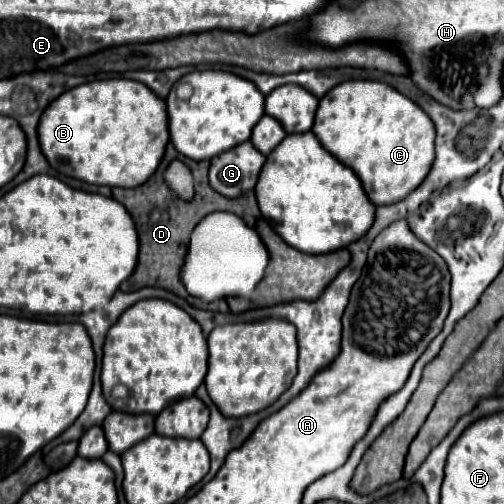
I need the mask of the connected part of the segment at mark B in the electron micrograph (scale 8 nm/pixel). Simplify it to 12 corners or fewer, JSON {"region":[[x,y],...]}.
{"region":[[132,79],[84,83],[38,137],[60,173],[146,183],[170,141],[166,101]]}

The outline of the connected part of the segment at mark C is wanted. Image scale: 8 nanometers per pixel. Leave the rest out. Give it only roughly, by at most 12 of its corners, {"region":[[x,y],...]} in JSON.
{"region":[[382,81],[320,99],[312,131],[374,205],[420,187],[434,123]]}

